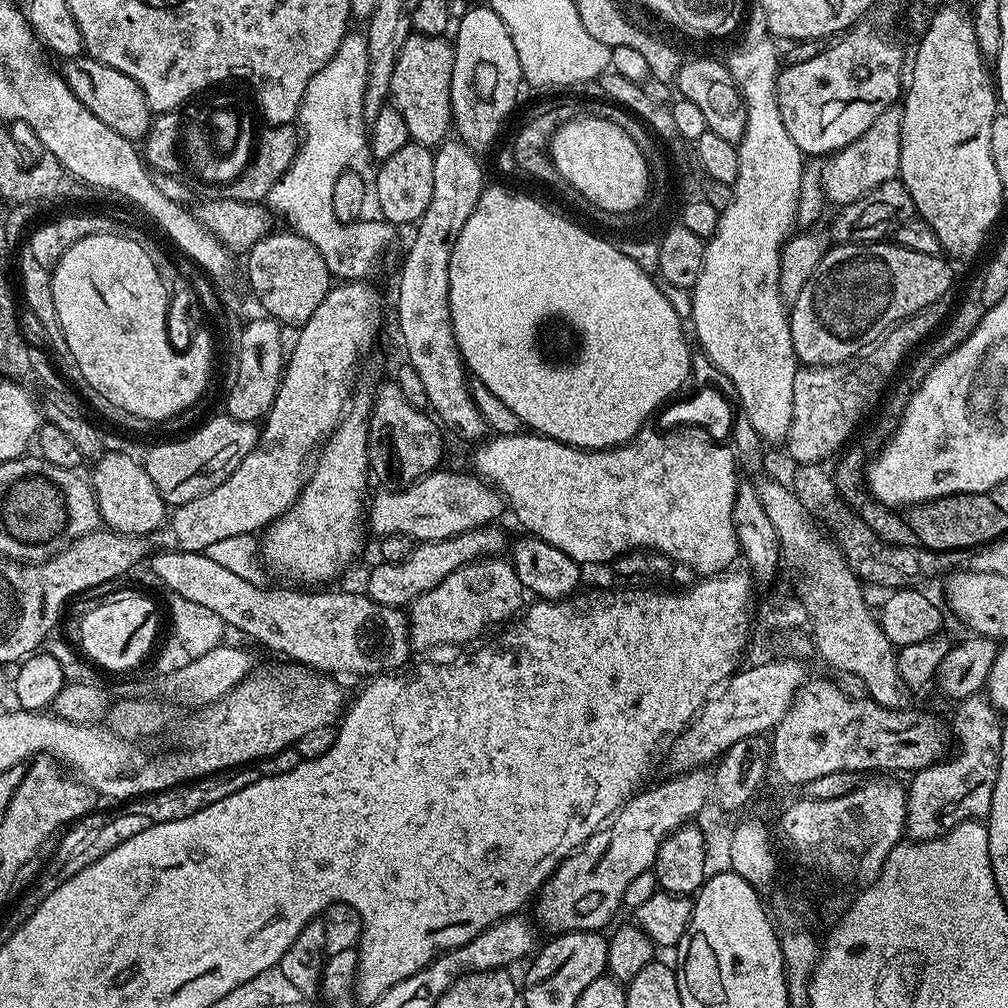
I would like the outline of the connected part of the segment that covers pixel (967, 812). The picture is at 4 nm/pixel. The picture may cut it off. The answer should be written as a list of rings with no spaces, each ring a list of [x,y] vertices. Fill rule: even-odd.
[[[980,694],[959,701],[955,708],[956,713],[950,719],[950,732],[960,753],[915,773],[911,777],[912,785],[909,783],[906,788],[908,813],[904,826],[913,841],[933,840],[967,820],[983,821],[990,810],[1005,727],[1000,721],[1001,713]]]

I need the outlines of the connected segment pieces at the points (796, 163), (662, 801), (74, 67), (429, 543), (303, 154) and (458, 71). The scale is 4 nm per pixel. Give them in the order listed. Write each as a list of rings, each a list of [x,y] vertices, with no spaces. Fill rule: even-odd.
[[[753,12],[749,20],[747,17],[740,45],[726,57],[730,74],[736,79],[744,105],[748,107],[746,130],[738,142],[738,178],[731,185],[733,196],[729,206],[720,214],[715,234],[707,237],[704,245],[702,274],[698,274],[698,282],[690,289],[690,324],[696,327],[695,343],[704,347],[701,348],[703,355],[734,384],[735,399],[750,418],[754,430],[765,441],[783,441],[788,435],[790,418],[794,418],[794,374],[798,361],[788,321],[790,308],[779,292],[779,262],[784,241],[793,235],[798,224],[797,212],[806,156],[798,146],[794,146],[794,138],[790,138],[786,122],[782,122],[782,110],[778,110],[776,78],[780,75],[782,60],[778,50],[776,54],[777,41],[768,30],[763,12]]]
[[[689,770],[673,777],[657,788],[648,786],[637,792],[610,822],[555,868],[534,900],[535,919],[538,924],[540,919],[541,929],[549,928],[552,934],[594,932],[613,923],[612,915],[621,911],[624,903],[626,886],[638,874],[649,871],[655,865],[662,842],[680,825],[695,821],[708,800],[710,804],[713,799],[711,771]]]
[[[81,54],[75,58],[63,61],[62,75],[64,81],[70,86],[74,98],[98,118],[98,122],[106,122],[110,130],[122,134],[122,138],[133,142],[143,141],[144,135],[152,125],[154,113],[152,107],[146,102],[146,94],[134,78],[122,74],[122,70],[114,70],[114,66],[106,66],[101,60],[94,60]]]
[[[500,526],[475,528],[445,540],[425,540],[413,547],[412,553],[405,561],[397,564],[377,563],[377,568],[368,576],[366,594],[374,602],[385,604],[391,608],[411,605],[413,600],[430,590],[434,590],[434,586],[438,586],[438,582],[442,582],[442,578],[454,574],[454,570],[458,570],[463,564],[499,557],[503,553],[500,551],[504,547],[505,551],[509,544],[510,540],[504,537],[504,532]]]
[[[304,96],[300,103],[300,114],[298,117],[298,128],[302,133],[300,136],[300,145],[296,149],[296,157],[294,162],[290,162],[290,166],[286,170],[286,174],[282,174],[282,178],[278,178],[278,182],[274,182],[274,186],[268,191],[268,198],[266,201],[267,207],[271,209],[277,217],[280,216],[285,220],[287,227],[291,231],[297,232],[302,238],[306,238],[316,247],[318,254],[322,254],[322,258],[326,262],[326,270],[337,281],[347,282],[350,280],[362,280],[371,277],[372,267],[379,262],[384,256],[384,251],[391,246],[396,240],[397,229],[393,225],[385,222],[383,219],[375,218],[376,220],[368,220],[369,218],[361,219],[355,224],[340,224],[338,218],[334,218],[334,185],[338,183],[338,174],[349,171],[353,167],[352,159],[359,154],[360,151],[365,151],[366,148],[366,121],[364,119],[364,109],[360,104],[332,104],[332,96]]]
[[[489,5],[470,9],[460,20],[453,41],[455,54],[454,70],[451,72],[451,106],[453,127],[457,137],[463,141],[472,152],[483,154],[496,140],[504,122],[511,114],[518,94],[520,84],[524,79],[521,74],[521,63],[518,62],[517,50],[510,38],[509,28],[502,18],[498,17]]]

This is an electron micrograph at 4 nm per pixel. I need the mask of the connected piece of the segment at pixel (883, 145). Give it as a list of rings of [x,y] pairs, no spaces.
[[[893,106],[882,110],[878,118],[870,125],[870,130],[862,134],[854,142],[831,157],[832,165],[829,168],[821,167],[820,184],[824,191],[825,201],[829,205],[843,206],[870,194],[882,182],[897,179],[900,174],[900,155],[902,154],[902,118],[903,111]]]

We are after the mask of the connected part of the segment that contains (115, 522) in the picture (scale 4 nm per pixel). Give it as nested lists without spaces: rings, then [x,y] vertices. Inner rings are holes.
[[[108,450],[92,468],[90,483],[96,494],[101,521],[111,531],[121,532],[124,536],[149,536],[164,524],[166,505],[158,486],[150,482],[143,463],[124,452]]]

